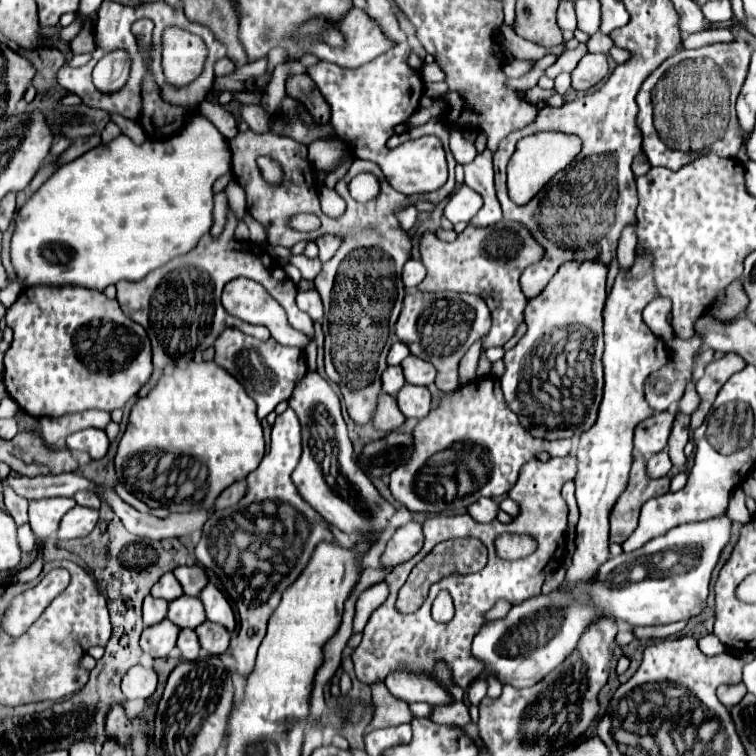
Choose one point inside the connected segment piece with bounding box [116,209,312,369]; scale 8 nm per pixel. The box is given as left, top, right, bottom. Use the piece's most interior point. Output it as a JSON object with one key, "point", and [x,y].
{"point":[179,305]}

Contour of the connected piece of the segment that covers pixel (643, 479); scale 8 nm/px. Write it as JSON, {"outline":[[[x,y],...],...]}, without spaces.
{"outline":[[[634,457],[630,481],[622,497],[614,503],[614,511],[610,511],[610,543],[622,545],[626,537],[636,529],[640,507],[652,499],[670,491],[670,479],[646,477],[646,461],[644,457]]]}

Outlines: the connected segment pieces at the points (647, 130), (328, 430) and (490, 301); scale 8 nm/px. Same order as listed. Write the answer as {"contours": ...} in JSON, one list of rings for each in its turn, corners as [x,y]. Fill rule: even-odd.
{"contours":[[[[744,41],[716,43],[694,51],[678,51],[650,73],[636,95],[640,109],[638,127],[644,137],[642,151],[650,165],[678,171],[708,151],[722,157],[736,157],[742,145],[742,131],[734,105],[748,73],[750,55],[752,49]]],[[[308,371],[306,377],[296,385],[288,405],[296,411],[302,425],[302,457],[292,473],[298,493],[328,523],[340,527],[344,533],[376,539],[396,509],[380,497],[372,481],[356,467],[354,449],[340,413],[338,395],[326,379],[322,379],[316,371]]],[[[498,221],[486,229],[474,229],[468,225],[456,241],[440,241],[434,233],[422,233],[420,237],[420,261],[426,267],[426,279],[418,285],[420,291],[456,291],[456,293],[478,293],[490,313],[492,329],[482,339],[482,355],[488,347],[500,347],[514,337],[516,329],[524,321],[524,307],[528,303],[520,289],[520,275],[526,265],[538,263],[544,257],[544,247],[534,241],[530,231],[516,221]]]]}

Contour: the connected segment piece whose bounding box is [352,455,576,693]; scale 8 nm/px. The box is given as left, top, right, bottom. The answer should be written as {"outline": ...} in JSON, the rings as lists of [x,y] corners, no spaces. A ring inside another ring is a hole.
{"outline":[[[574,455],[572,457],[556,457],[556,459],[550,459],[548,463],[534,459],[534,461],[528,461],[520,469],[518,481],[508,493],[508,497],[520,505],[520,513],[510,523],[500,523],[498,519],[494,519],[490,523],[476,523],[468,513],[428,517],[422,523],[422,533],[424,533],[422,551],[418,551],[418,557],[412,557],[410,561],[394,567],[386,575],[384,581],[388,583],[390,597],[372,613],[368,625],[362,631],[362,643],[352,653],[358,681],[362,681],[366,685],[374,685],[374,683],[384,683],[384,679],[392,671],[412,671],[412,673],[422,671],[422,673],[428,673],[446,693],[450,693],[448,687],[434,673],[434,667],[438,663],[446,663],[450,667],[452,681],[462,689],[466,689],[478,675],[482,675],[482,661],[474,661],[474,657],[470,657],[470,645],[472,645],[474,633],[478,633],[478,629],[482,629],[482,625],[486,623],[484,613],[488,609],[492,609],[498,599],[508,599],[512,605],[520,605],[522,601],[540,595],[540,587],[544,583],[546,573],[564,559],[562,545],[566,541],[564,535],[566,535],[568,505],[562,499],[560,489],[566,481],[570,481],[574,477],[576,477],[576,457]],[[504,531],[534,535],[538,541],[538,549],[530,557],[520,559],[520,561],[504,561],[504,559],[496,557],[494,539],[496,539],[496,535],[500,535]],[[456,537],[480,539],[488,549],[486,567],[482,571],[470,573],[470,575],[454,573],[454,575],[442,577],[438,583],[434,583],[430,587],[430,593],[428,593],[426,601],[422,603],[422,609],[418,609],[416,613],[410,613],[410,615],[398,613],[394,603],[396,603],[398,589],[404,585],[404,581],[408,577],[408,571],[412,571],[412,567],[434,549],[434,545],[438,545],[446,539],[456,539]],[[440,589],[450,591],[450,595],[454,599],[454,607],[456,607],[456,615],[448,623],[438,623],[430,617],[430,605]]]}

